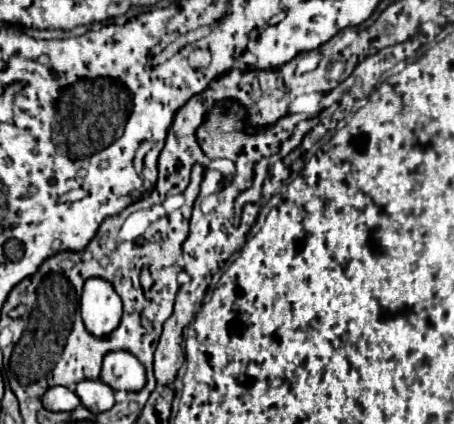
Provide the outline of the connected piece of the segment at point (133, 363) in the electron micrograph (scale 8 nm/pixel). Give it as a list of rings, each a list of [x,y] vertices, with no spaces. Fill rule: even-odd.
[[[110,351],[104,355],[100,379],[114,391],[140,391],[146,381],[144,365],[130,351]]]

